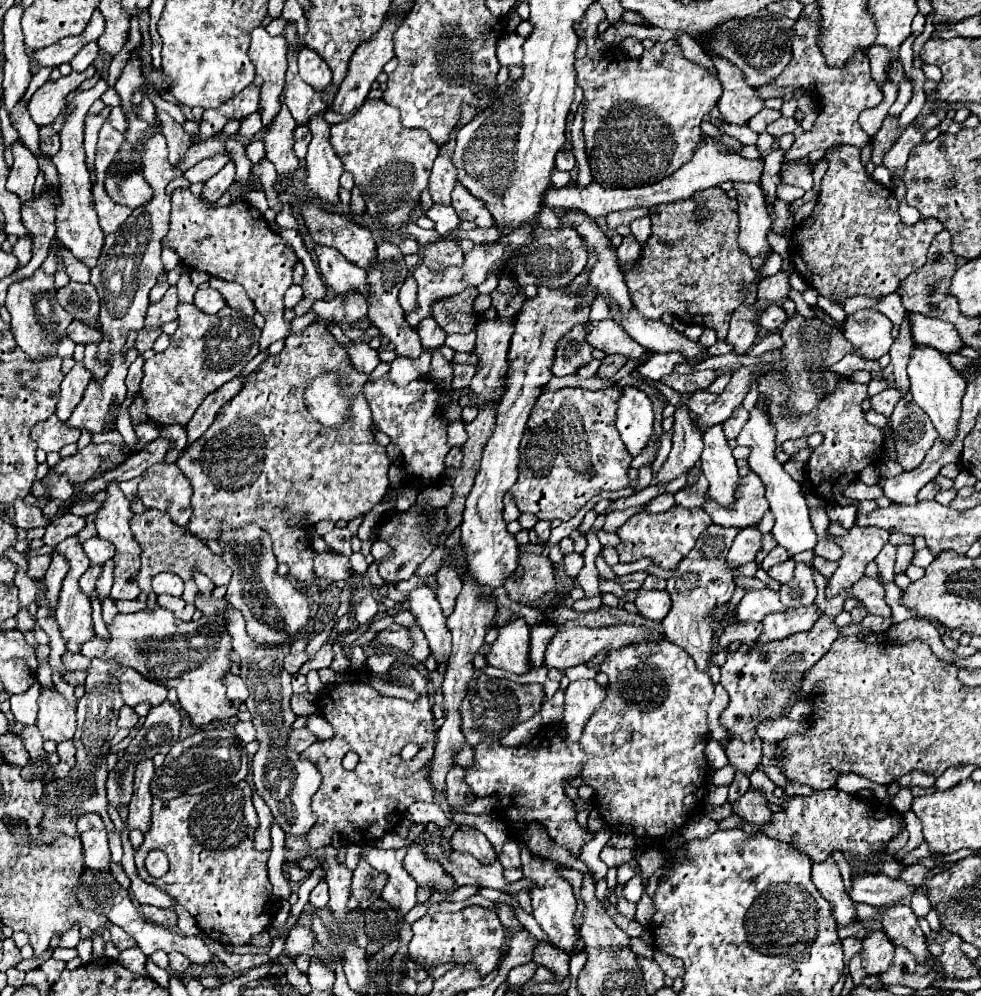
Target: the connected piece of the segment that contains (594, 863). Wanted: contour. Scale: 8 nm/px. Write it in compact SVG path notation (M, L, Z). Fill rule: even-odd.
M602 829L596 833L590 842L586 842L582 846L582 850L580 850L580 860L586 862L586 866L594 872L594 880L596 882L604 880L604 876L608 872L608 866L598 858L598 854L600 854L600 850L604 848L604 844L608 842L610 837L611 831L609 829Z

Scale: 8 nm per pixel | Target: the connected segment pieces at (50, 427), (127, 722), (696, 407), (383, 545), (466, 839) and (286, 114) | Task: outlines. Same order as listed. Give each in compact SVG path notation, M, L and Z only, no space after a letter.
M56 414L44 422L38 422L32 432L32 440L38 442L38 448L44 452L58 452L64 444L74 444L80 438L80 430L58 420Z
M124 706L120 710L120 716L118 716L118 728L134 728L138 724L138 714L134 712L134 708L130 706Z
M698 390L698 392L694 392L694 396L692 396L690 410L692 410L694 414L702 416L702 414L706 412L706 408L708 408L716 398L718 398L718 394L710 394L710 392L706 392L706 390Z
M376 541L372 543L371 554L376 565L380 563L380 560L382 560L383 557L390 556L392 552L392 548L384 541Z
M462 826L462 832L456 832L452 836L452 848L454 850L460 850L460 852L470 852L472 856L476 856L480 862L494 862L496 860L496 852L494 852L494 846L488 842L488 838L474 830L474 828L468 828L468 826Z
M282 98L282 110L264 136L266 156L276 166L276 172L282 180L290 178L298 170L298 158L292 152L292 144L294 144L292 130L294 128L296 128L296 120L292 118L292 114L286 108L284 98Z

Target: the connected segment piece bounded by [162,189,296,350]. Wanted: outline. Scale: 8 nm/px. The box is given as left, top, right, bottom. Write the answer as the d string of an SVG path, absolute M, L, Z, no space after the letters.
M176 189L171 195L171 207L170 230L162 240L164 246L174 248L184 266L244 286L256 310L266 318L260 350L286 338L290 334L290 324L282 320L282 298L292 284L292 266L296 262L288 242L278 232L272 232L264 216L240 198L226 204L224 210L208 210L189 189Z

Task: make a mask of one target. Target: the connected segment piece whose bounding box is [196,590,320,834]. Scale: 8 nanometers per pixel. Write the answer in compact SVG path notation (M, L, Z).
M206 590L198 596L196 608L200 608L204 614L216 614L216 612L220 614L224 610L224 620L226 620L226 628L232 636L234 652L242 658L240 678L250 688L250 698L246 700L246 706L252 714L252 724L258 730L256 738L260 740L260 750L252 758L254 786L258 788L262 800L270 806L272 816L276 818L276 822L282 826L284 832L304 834L316 822L316 816L312 816L312 810L310 810L310 800L320 786L320 772L314 768L312 762L300 760L300 756L286 746L286 738L290 734L292 722L296 720L296 714L290 708L292 676L282 668L284 650L280 644L254 642L246 632L244 616L232 606L224 606L220 602L210 600L210 590Z

